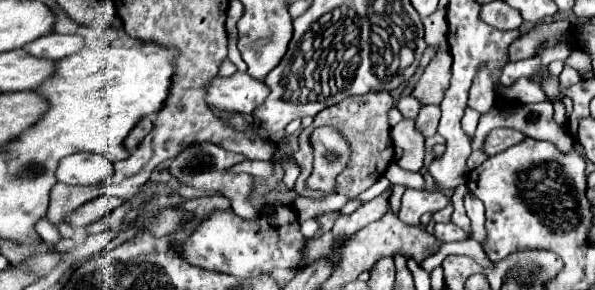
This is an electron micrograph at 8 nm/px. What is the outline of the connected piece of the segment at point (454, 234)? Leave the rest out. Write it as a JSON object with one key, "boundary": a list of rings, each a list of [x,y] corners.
{"boundary":[[[447,222],[447,224],[435,224],[435,236],[443,242],[455,242],[455,240],[463,240],[467,234],[453,222]]]}

